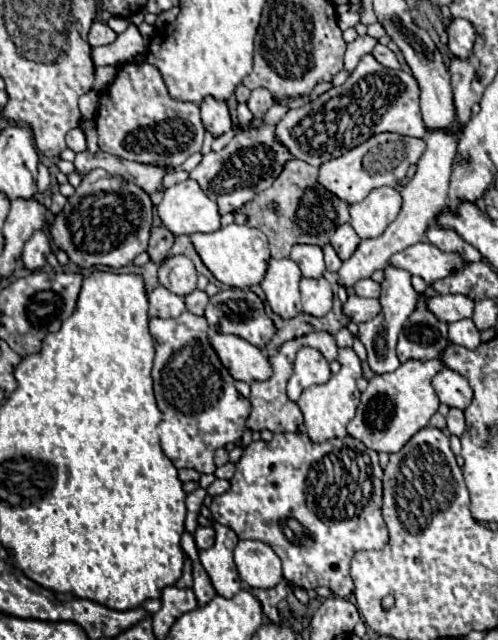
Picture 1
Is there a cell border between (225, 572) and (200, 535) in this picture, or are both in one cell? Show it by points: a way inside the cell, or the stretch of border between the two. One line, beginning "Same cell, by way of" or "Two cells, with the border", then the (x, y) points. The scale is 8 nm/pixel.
Two cells, with the border (200, 551), (208, 550), (209, 548), (213, 547), (213, 544), (215, 544), (216, 532), (212, 526)

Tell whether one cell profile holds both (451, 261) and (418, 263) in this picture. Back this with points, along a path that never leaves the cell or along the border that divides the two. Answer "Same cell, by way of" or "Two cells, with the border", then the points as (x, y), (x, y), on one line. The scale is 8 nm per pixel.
Same cell, by way of (434, 263)

